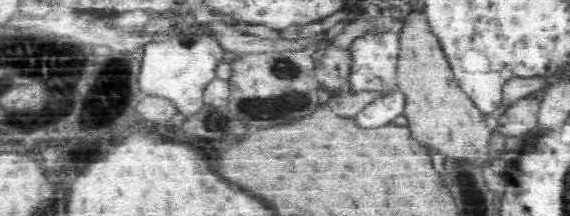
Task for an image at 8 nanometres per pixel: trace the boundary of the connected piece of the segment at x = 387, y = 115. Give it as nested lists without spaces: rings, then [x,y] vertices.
[[[395,90],[378,97],[361,108],[353,118],[359,127],[376,128],[393,123],[395,117],[404,113],[405,98],[403,94]]]

